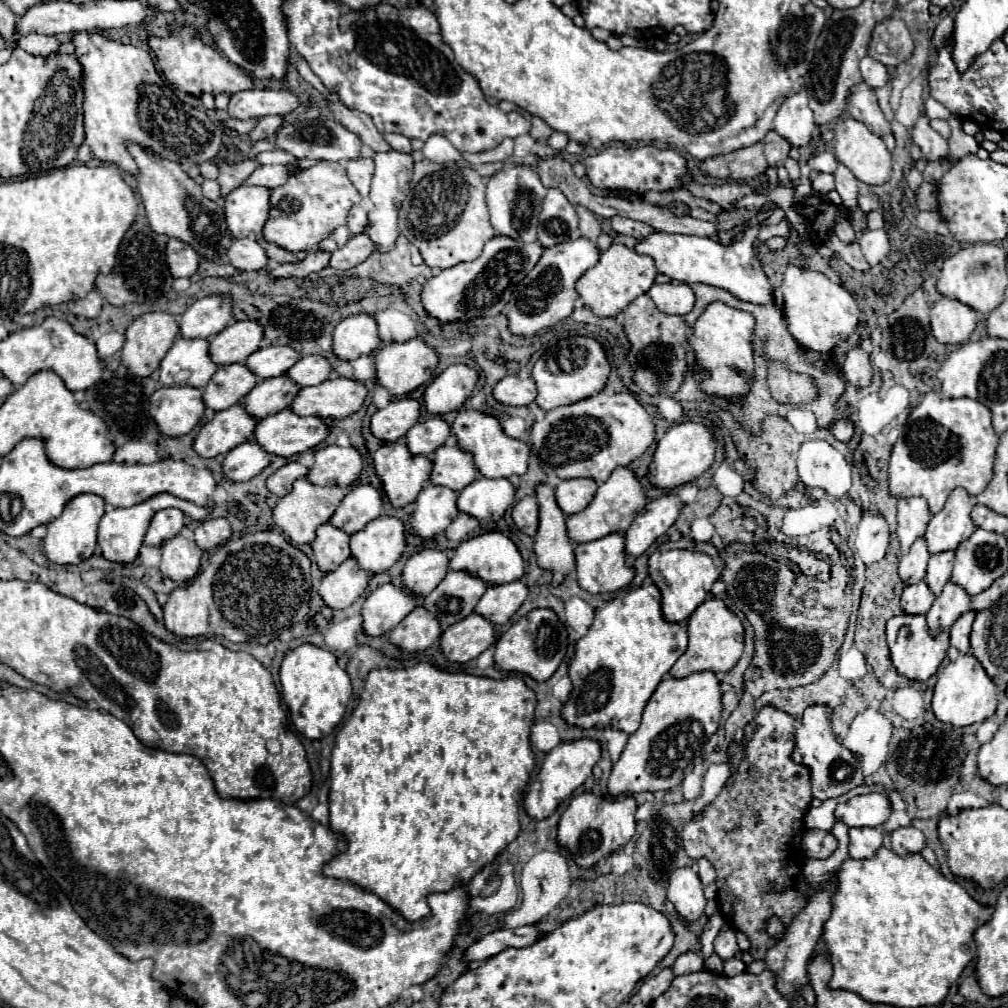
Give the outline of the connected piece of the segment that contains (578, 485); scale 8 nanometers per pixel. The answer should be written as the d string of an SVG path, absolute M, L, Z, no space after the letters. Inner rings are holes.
M565 479L555 489L557 505L565 515L579 513L591 503L595 491L597 483L593 479Z

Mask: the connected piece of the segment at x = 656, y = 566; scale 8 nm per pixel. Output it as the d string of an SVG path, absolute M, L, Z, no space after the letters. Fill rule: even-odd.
M685 539L667 541L659 545L649 557L649 577L661 593L661 613L669 623L685 621L707 599L709 589L719 579L723 567L721 557L711 543L689 543L687 547L683 545L687 545Z

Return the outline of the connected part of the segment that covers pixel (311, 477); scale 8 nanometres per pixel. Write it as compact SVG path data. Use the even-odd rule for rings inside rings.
M329 445L315 451L315 465L307 473L307 481L313 485L337 485L347 489L357 481L363 461L357 449Z

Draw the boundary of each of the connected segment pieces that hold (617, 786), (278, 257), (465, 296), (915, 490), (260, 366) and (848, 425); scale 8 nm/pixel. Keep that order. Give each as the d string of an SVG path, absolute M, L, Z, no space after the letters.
M699 671L683 679L665 677L647 701L639 729L613 765L609 795L633 795L643 791L667 791L681 785L683 777L703 761L705 745L717 731L721 713L721 687L713 671Z
M259 239L261 247L265 247L267 251L267 257L273 261L273 263L299 263L307 257L307 251L301 251L301 253L289 253L277 245L271 245L271 243L265 243L265 239Z
M493 237L483 253L469 261L459 263L455 267L439 271L431 277L421 291L421 303L429 317L435 317L439 323L455 323L455 321L471 321L477 317L493 317L499 315L513 293L513 287L535 267L539 257L543 255L541 243L521 243L515 239Z
M925 393L917 407L909 413L903 439L899 439L893 445L891 459L889 459L889 495L897 499L909 499L909 497L923 497L929 503L931 513L939 513L949 497L949 493L957 487L965 489L971 497L977 497L981 491L985 491L987 483L993 477L993 461L995 461L995 449L999 443L999 435L991 427L991 411L969 397L961 399L947 399L937 393Z
M269 345L251 353L245 359L245 367L253 371L259 379L269 379L285 375L285 371L289 371L289 367L297 363L297 359L301 359L301 355L295 349L283 345Z
M841 419L841 421L837 421L837 423L833 423L831 427L829 427L829 431L839 439L839 441L849 441L851 437L853 437L853 421L851 419Z

